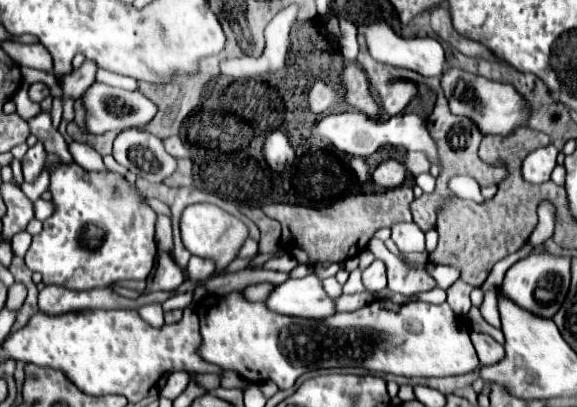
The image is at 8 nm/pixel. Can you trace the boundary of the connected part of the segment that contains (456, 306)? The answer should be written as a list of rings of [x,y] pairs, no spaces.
[[[455,281],[449,289],[447,289],[447,303],[451,305],[451,309],[465,317],[471,309],[471,301],[469,301],[469,293],[473,291],[475,287],[467,285],[467,283],[461,283],[461,281]]]

